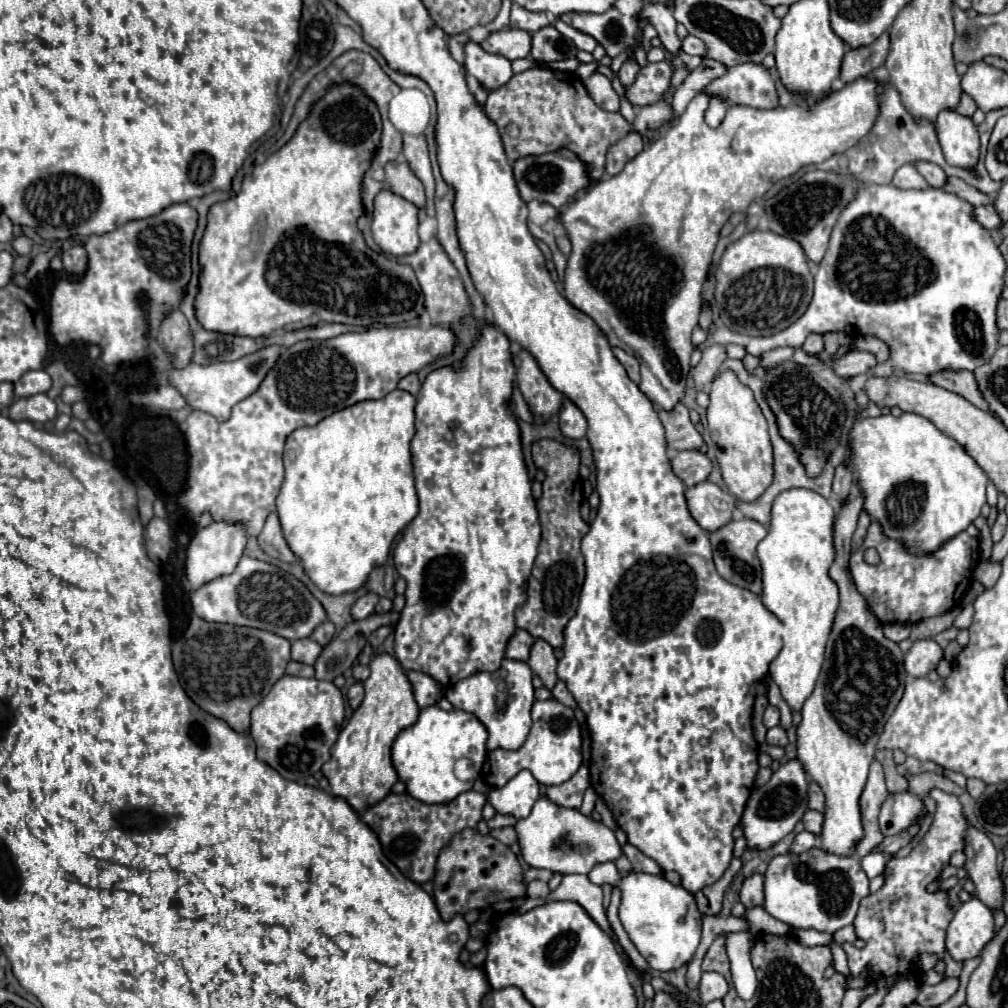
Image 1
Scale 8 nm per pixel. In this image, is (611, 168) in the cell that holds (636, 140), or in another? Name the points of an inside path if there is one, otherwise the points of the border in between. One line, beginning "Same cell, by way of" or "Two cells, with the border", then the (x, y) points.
Same cell, by way of (610, 158)

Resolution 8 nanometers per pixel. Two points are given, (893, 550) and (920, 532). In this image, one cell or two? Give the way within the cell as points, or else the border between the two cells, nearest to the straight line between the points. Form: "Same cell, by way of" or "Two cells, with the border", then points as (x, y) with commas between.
Two cells, with the border (873, 521), (878, 522), (884, 536), (892, 540), (902, 541), (904, 548), (909, 553), (917, 555), (933, 554), (942, 544), (955, 538), (960, 532)

